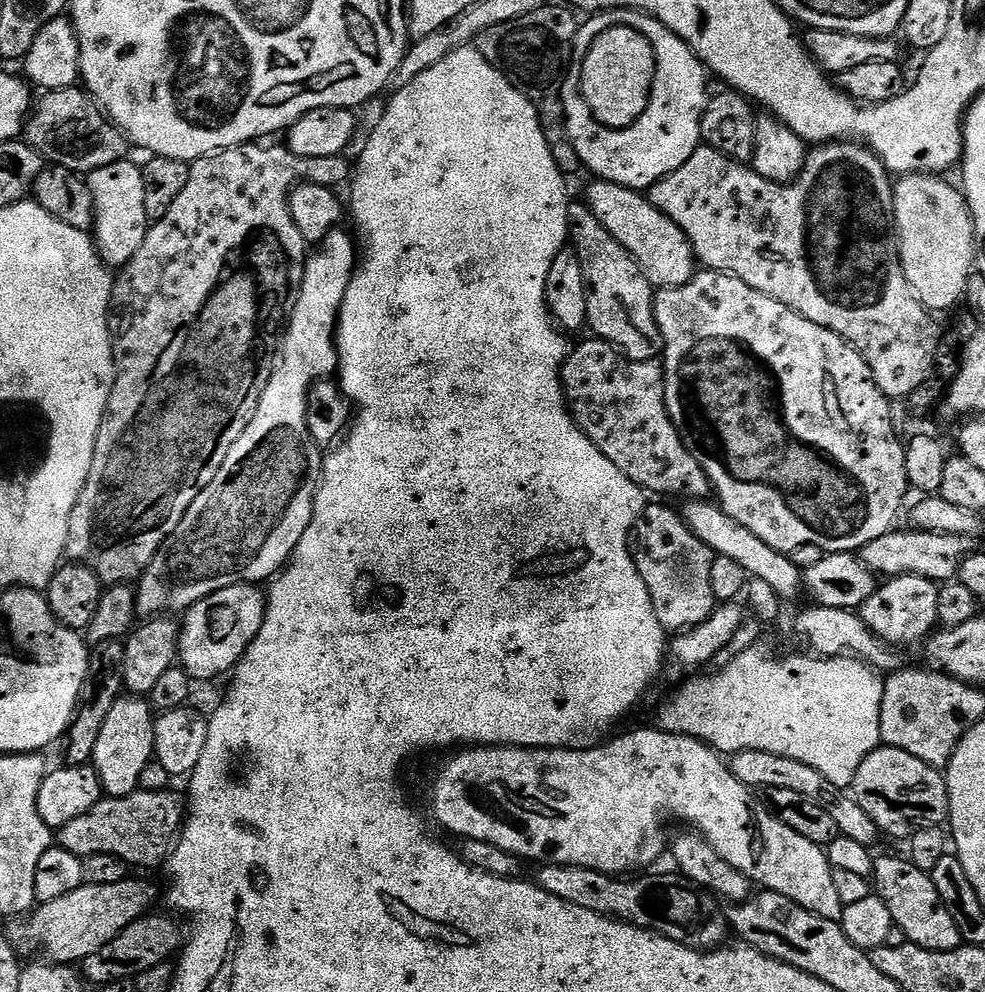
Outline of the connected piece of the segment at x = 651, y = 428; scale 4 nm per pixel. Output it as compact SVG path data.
M591 338L573 347L560 370L560 382L564 385L564 398L572 421L583 430L586 438L630 478L645 493L657 492L657 497L681 496L681 501L703 500L713 495L712 484L706 478L702 466L694 454L682 442L670 414L666 410L666 390L664 389L664 365L659 359L629 360L605 340Z

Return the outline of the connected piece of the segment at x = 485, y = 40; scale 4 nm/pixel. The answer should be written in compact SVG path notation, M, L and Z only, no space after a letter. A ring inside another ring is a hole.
M545 6L502 26L490 26L474 41L477 52L504 73L511 82L534 106L540 119L542 134L550 146L550 154L565 174L581 171L582 165L574 146L568 140L568 120L564 116L564 78L572 64L572 49L576 47L578 31L577 13L571 7L551 8Z

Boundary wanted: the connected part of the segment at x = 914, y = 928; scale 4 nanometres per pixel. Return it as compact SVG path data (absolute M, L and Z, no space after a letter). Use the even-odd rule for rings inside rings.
M877 855L875 861L876 865L871 874L875 895L880 896L882 902L886 902L894 927L902 930L902 934L906 934L908 943L917 944L926 950L938 950L939 952L954 950L964 944L962 934L958 934L958 926L954 923L954 917L950 915L950 910L946 910L942 898L938 895L938 886L934 886L929 873L918 870L918 866L914 866L911 859L905 857L903 860L900 856Z

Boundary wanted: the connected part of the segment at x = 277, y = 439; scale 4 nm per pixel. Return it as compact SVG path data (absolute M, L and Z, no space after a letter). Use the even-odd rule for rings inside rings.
M333 230L326 233L324 239L315 245L316 253L313 256L311 253L305 259L300 293L291 305L290 315L274 357L272 373L266 382L266 390L262 390L262 398L258 402L258 410L254 410L254 418L250 418L250 426L246 426L246 430L242 430L242 438L238 438L238 442L234 442L234 446L230 446L230 454L226 454L226 462L222 462L222 470L218 470L218 474L214 474L214 482L210 482L210 486L206 486L206 490L202 490L202 494L198 494L198 498L194 498L194 502L190 502L190 510L186 510L182 522L178 522L178 530L174 530L174 534L170 534L170 538L161 546L160 552L154 554L150 566L140 575L139 581L135 585L137 617L160 618L165 614L176 614L172 612L183 614L198 602L202 602L202 598L206 598L218 590L226 590L226 586L234 586L235 584L263 585L263 580L270 579L272 575L275 577L291 561L298 542L302 542L302 534L306 534L306 526L310 526L312 521L316 489L322 479L322 449L320 445L314 442L314 438L310 438L310 430L306 426L306 398L316 381L327 380L337 371L336 319L340 317L342 298L346 298L346 286L350 286L352 271L355 270L358 263L357 241L351 235L348 237L346 233L340 231Z

